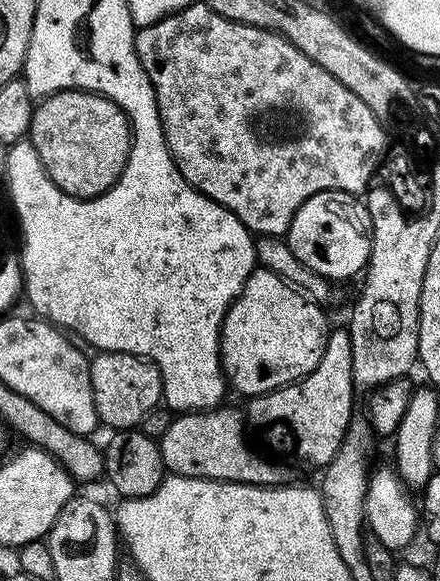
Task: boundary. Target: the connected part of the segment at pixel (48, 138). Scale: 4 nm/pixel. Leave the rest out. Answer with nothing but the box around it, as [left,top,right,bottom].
[28,89,132,200]

